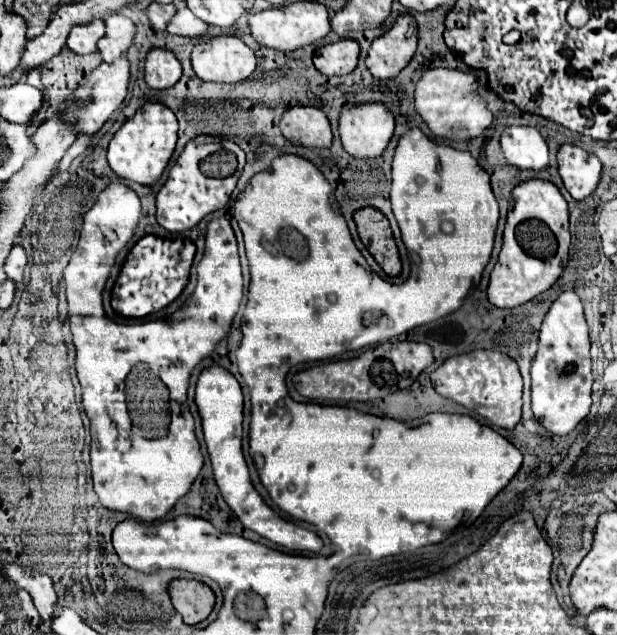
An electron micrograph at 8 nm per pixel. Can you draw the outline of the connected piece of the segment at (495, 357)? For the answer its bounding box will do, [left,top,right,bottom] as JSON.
[432,350,522,430]

